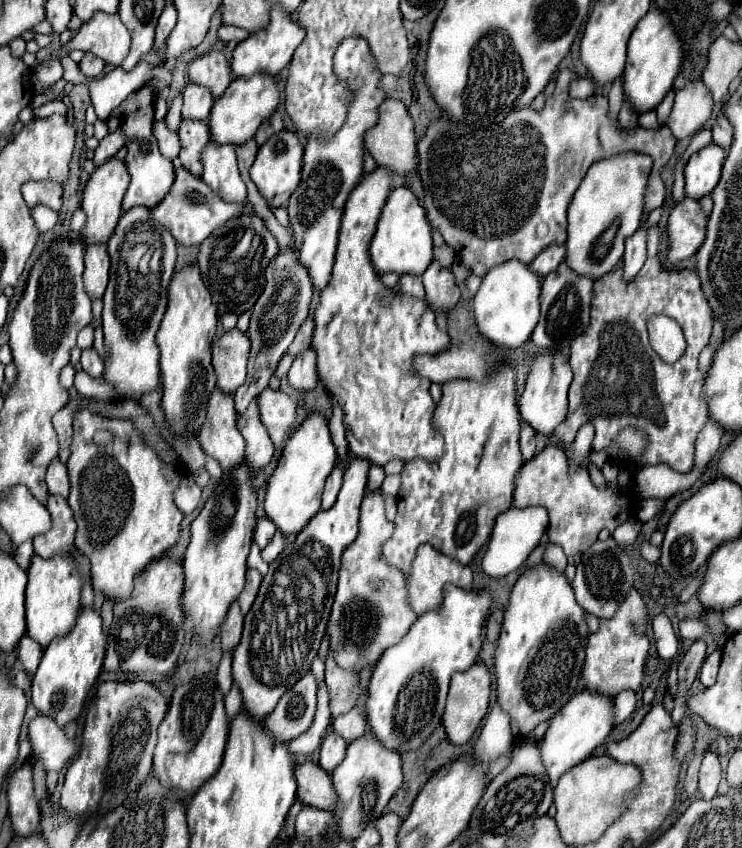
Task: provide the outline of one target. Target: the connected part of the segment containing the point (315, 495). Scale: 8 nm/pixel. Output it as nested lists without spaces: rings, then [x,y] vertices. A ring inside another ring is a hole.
[[[310,413],[286,441],[278,467],[270,477],[270,487],[266,489],[264,511],[266,517],[278,527],[278,531],[282,531],[284,535],[298,535],[306,527],[306,523],[320,511],[322,487],[326,477],[336,467],[336,461],[338,455],[330,439],[326,417],[320,413]]]

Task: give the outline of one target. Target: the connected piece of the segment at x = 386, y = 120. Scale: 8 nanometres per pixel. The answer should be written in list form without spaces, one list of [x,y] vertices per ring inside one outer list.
[[[384,99],[378,107],[378,123],[366,131],[364,149],[374,157],[374,161],[382,167],[390,167],[394,173],[406,175],[416,171],[416,135],[414,121],[410,119],[406,107],[398,99]]]

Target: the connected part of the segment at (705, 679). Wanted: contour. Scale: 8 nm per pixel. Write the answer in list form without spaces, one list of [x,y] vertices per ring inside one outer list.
[[[714,651],[712,655],[706,657],[706,661],[702,663],[700,667],[700,673],[698,673],[698,679],[704,687],[710,687],[714,681],[716,681],[716,673],[718,673],[718,667],[720,667],[720,659],[722,659],[722,653],[720,651]]]

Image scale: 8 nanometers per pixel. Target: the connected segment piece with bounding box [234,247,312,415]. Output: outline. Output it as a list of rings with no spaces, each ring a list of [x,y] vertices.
[[[292,247],[286,251],[280,251],[278,257],[266,269],[266,287],[252,309],[250,329],[248,329],[248,335],[252,341],[248,377],[246,377],[246,383],[234,393],[234,407],[238,415],[242,415],[242,411],[246,411],[250,401],[254,401],[268,387],[268,379],[272,377],[278,361],[286,353],[302,321],[308,317],[310,299],[312,299],[312,283],[310,283],[308,271],[298,263]]]

